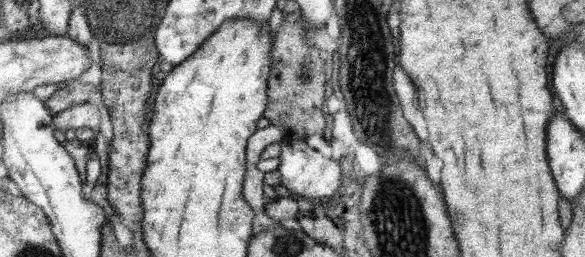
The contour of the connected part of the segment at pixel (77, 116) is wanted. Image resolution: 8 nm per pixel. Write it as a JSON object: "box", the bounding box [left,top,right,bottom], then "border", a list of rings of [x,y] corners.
{"box":[53,101,102,133],"border":[[[90,101],[57,113],[57,117],[53,117],[53,128],[65,132],[67,129],[90,127],[98,133],[100,121],[102,121],[102,114],[98,103]]]}

